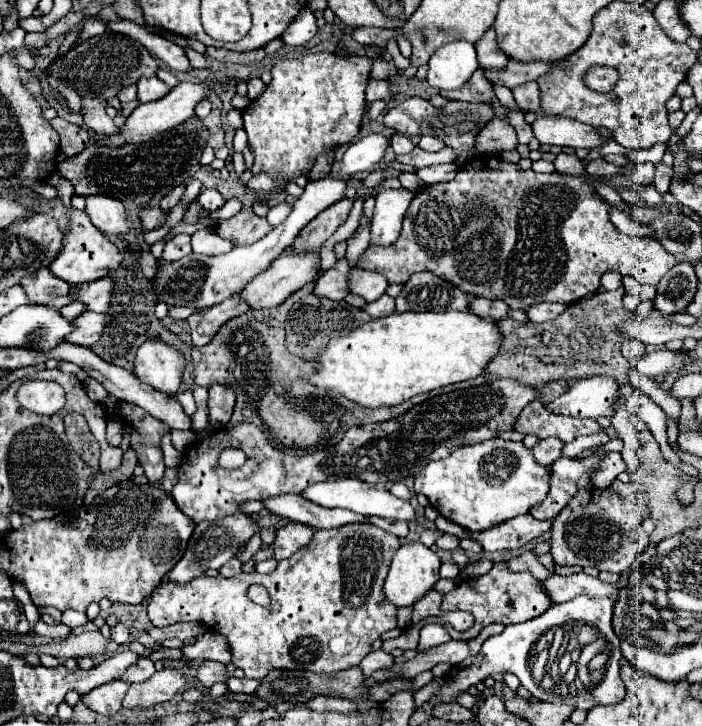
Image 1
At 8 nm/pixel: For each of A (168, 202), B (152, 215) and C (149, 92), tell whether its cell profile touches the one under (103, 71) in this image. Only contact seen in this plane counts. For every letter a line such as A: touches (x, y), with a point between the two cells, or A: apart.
A: apart
B: apart
C: touches (144, 76)

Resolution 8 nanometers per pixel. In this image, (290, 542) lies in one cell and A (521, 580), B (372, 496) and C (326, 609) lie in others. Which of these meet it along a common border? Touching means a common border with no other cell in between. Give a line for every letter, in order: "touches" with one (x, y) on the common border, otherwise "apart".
A: apart
B: apart
C: touches (298, 549)

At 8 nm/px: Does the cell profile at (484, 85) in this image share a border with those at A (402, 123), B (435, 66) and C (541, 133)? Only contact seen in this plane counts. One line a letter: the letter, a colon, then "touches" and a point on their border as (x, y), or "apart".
A: touches (473, 101)
B: touches (463, 85)
C: apart

